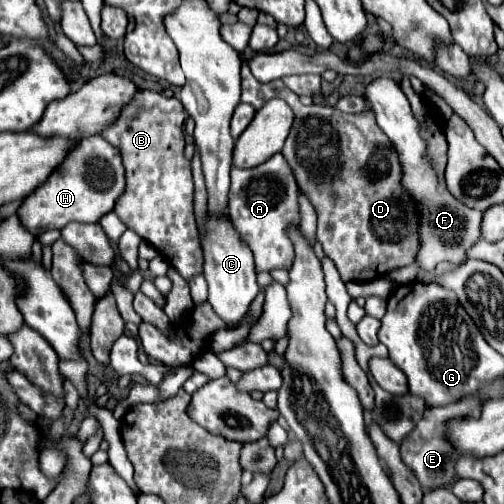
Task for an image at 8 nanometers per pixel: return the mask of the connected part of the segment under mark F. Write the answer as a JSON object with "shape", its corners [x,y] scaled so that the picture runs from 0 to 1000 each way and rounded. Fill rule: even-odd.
{"shape":[[[756,151],[728,171],[724,190],[744,218],[748,246],[772,270],[792,306],[792,321],[800,329],[800,369],[812,377],[812,385],[819,385],[819,397],[827,401],[835,425],[835,496],[827,504],[831,528],[839,536],[859,536],[879,516],[915,524],[923,516],[923,496],[950,476],[954,421],[907,401],[887,373],[871,377],[863,337],[855,333],[855,321],[839,313],[843,278],[831,270],[831,242],[819,234],[812,198],[800,187],[796,171],[780,155]]]}

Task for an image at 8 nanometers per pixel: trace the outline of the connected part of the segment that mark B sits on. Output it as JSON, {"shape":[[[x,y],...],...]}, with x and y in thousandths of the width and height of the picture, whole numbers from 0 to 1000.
{"shape":[[[272,179],[240,214],[236,234],[200,258],[200,270],[240,302],[248,329],[252,369],[228,401],[228,425],[375,556],[403,540],[403,500],[383,421],[379,325],[363,310],[367,234],[367,214],[347,190],[331,194],[304,179]]]}

